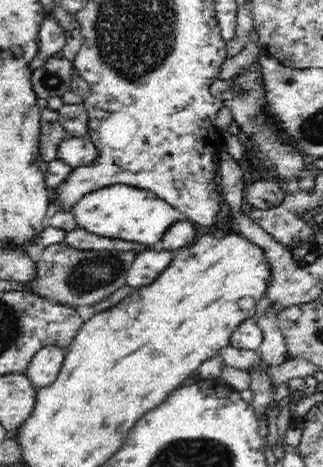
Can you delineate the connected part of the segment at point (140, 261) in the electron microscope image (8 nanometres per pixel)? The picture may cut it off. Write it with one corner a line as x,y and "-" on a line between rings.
159,247
137,253
127,273
127,286
135,289
149,285
171,263
173,256
171,251

